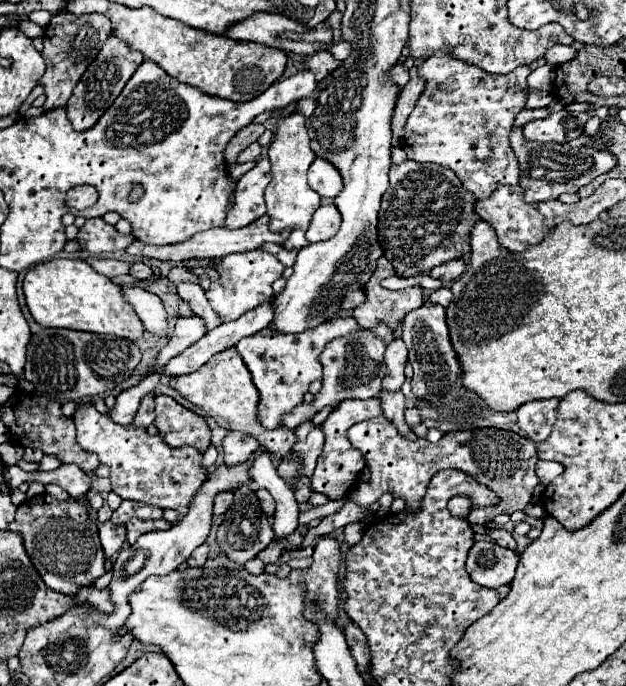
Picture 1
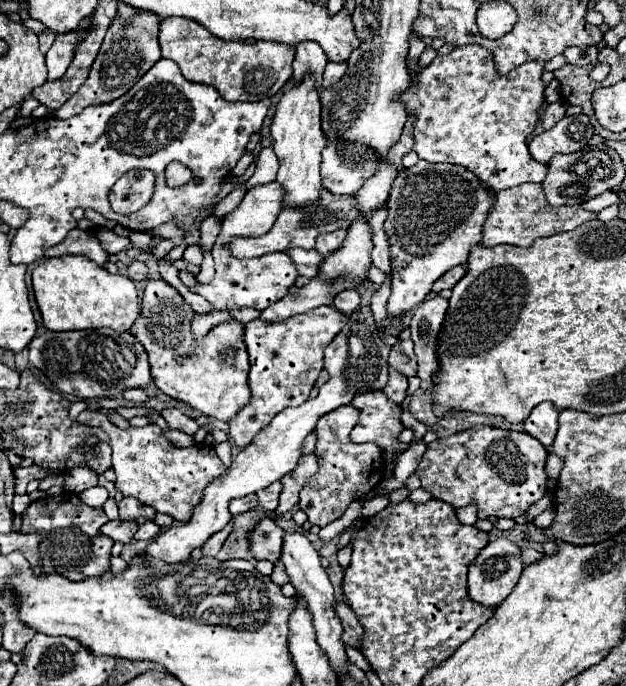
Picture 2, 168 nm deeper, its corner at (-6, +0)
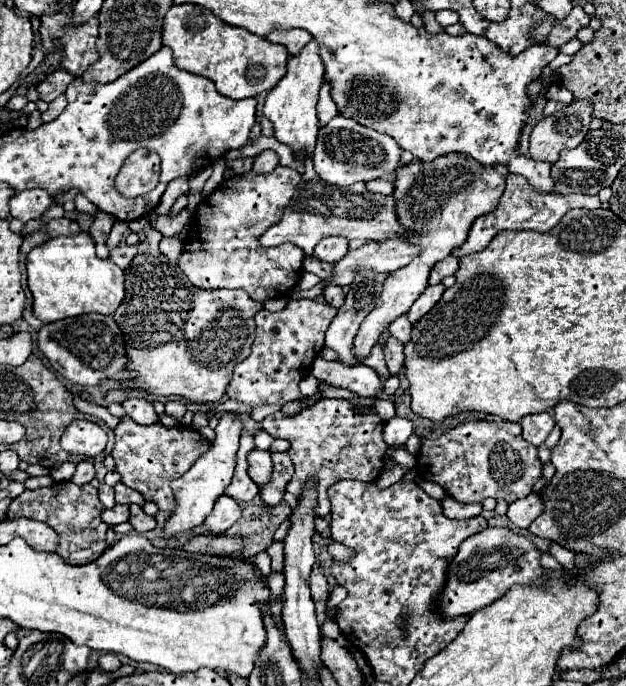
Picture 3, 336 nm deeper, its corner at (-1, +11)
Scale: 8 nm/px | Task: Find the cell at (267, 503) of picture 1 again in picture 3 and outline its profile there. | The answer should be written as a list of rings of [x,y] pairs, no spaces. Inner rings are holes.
[[[251,450],[249,456],[249,476],[251,480],[263,488],[265,484],[271,482],[273,476],[273,462],[271,462],[271,452],[259,452],[259,450]]]

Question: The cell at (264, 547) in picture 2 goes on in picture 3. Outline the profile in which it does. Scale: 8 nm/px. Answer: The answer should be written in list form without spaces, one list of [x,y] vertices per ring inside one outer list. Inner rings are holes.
[[[273,540],[273,542],[267,546],[267,554],[269,554],[271,560],[273,560],[273,570],[281,572],[281,568],[283,568],[283,542]]]

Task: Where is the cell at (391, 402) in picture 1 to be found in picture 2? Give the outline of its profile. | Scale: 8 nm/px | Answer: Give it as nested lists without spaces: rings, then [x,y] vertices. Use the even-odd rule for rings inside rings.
[[[390,367],[388,383],[386,383],[386,387],[384,387],[384,393],[388,395],[388,399],[400,405],[400,403],[406,399],[406,387],[408,387],[406,377],[404,377],[404,375],[400,375],[396,369],[392,369],[392,367]]]

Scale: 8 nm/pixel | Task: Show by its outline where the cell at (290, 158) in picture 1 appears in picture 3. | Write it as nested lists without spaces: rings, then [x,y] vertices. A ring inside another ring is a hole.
[[[311,40],[299,56],[291,56],[287,62],[287,74],[283,80],[267,94],[265,98],[265,108],[263,114],[265,118],[273,124],[275,138],[287,146],[291,146],[295,160],[307,160],[313,158],[315,150],[315,140],[319,132],[319,118],[315,112],[317,104],[317,94],[319,94],[319,84],[323,82],[323,62],[319,60],[319,50],[315,40]]]

